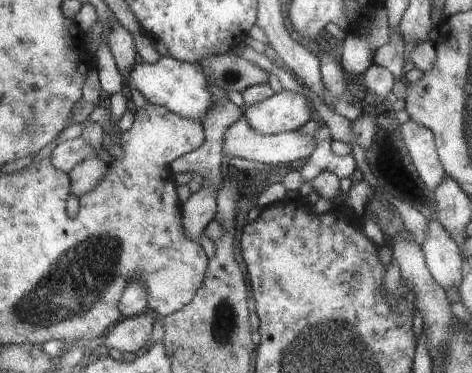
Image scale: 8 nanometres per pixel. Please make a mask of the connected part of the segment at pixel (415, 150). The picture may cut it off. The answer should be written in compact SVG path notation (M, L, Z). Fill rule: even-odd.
M411 120L399 125L399 136L407 148L421 182L431 191L441 182L444 170L435 152L433 135L428 128Z

